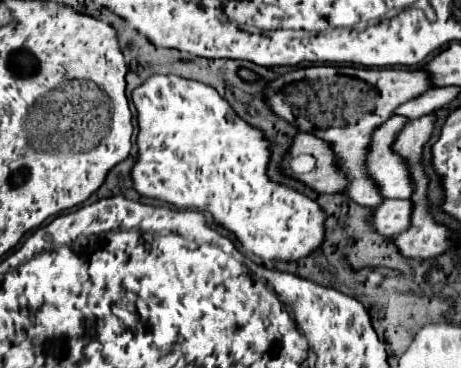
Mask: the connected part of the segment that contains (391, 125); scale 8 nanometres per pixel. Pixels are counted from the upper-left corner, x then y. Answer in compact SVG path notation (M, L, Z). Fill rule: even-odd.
M392 116L370 136L364 164L382 198L404 200L410 198L414 192L406 162L400 156L394 156L394 152L390 152L390 140L394 140L394 132L398 132L402 124L406 124L406 118Z

